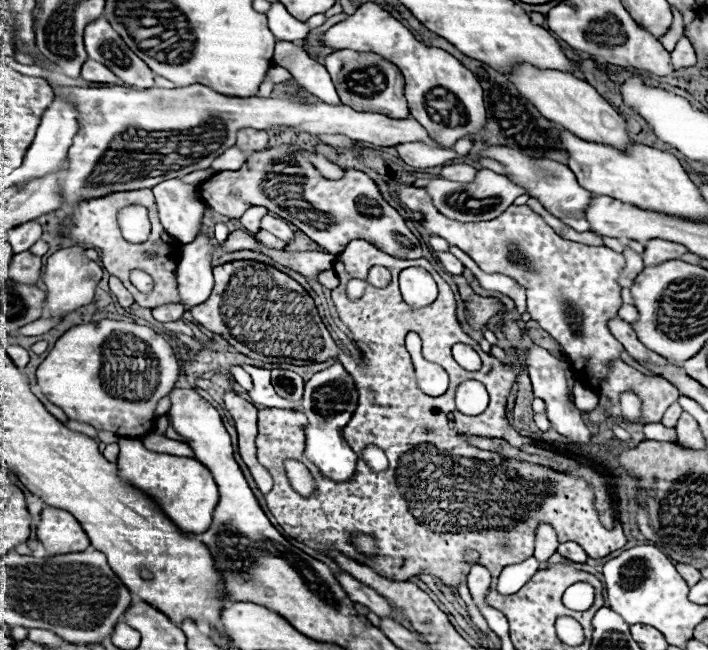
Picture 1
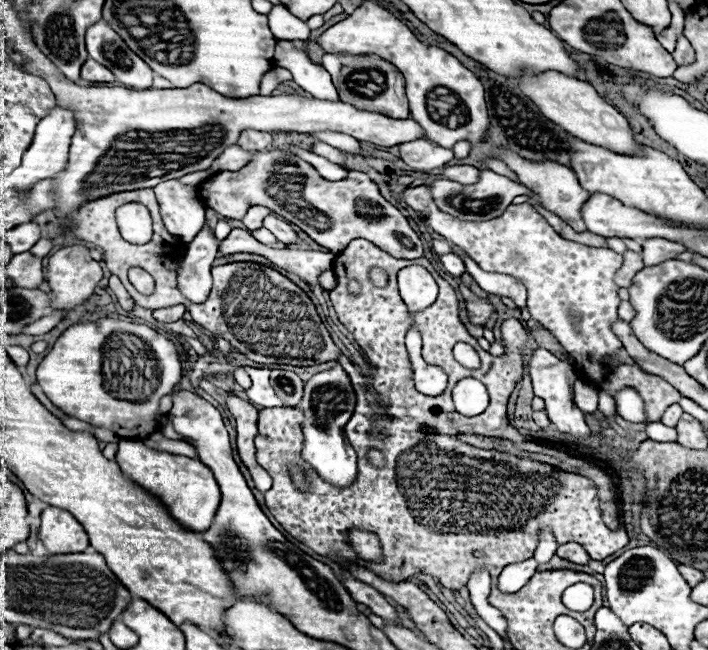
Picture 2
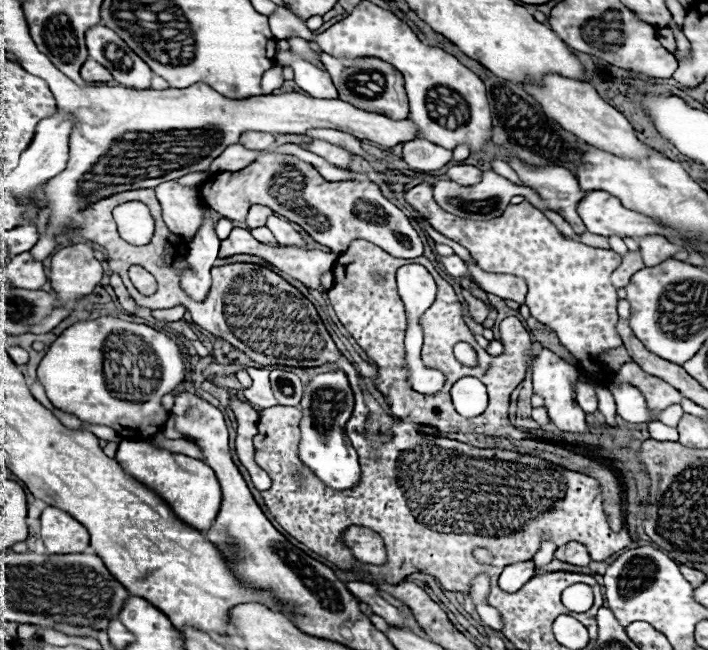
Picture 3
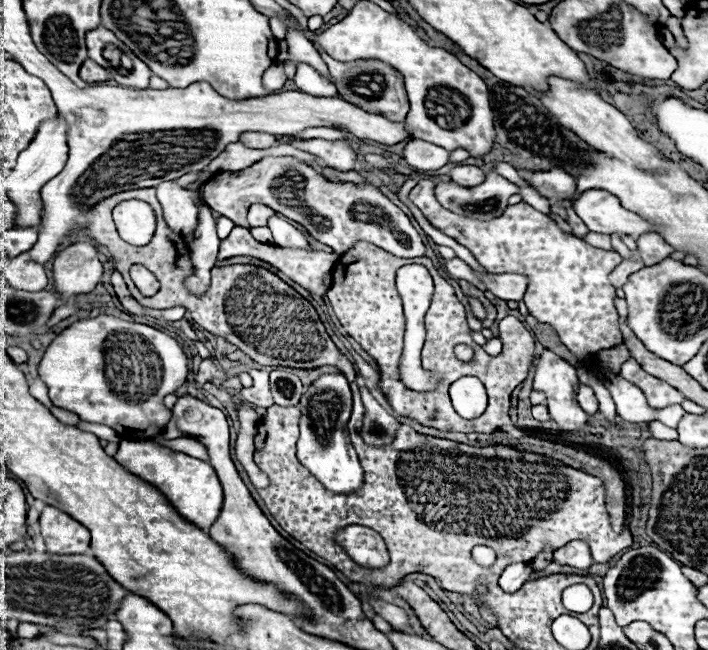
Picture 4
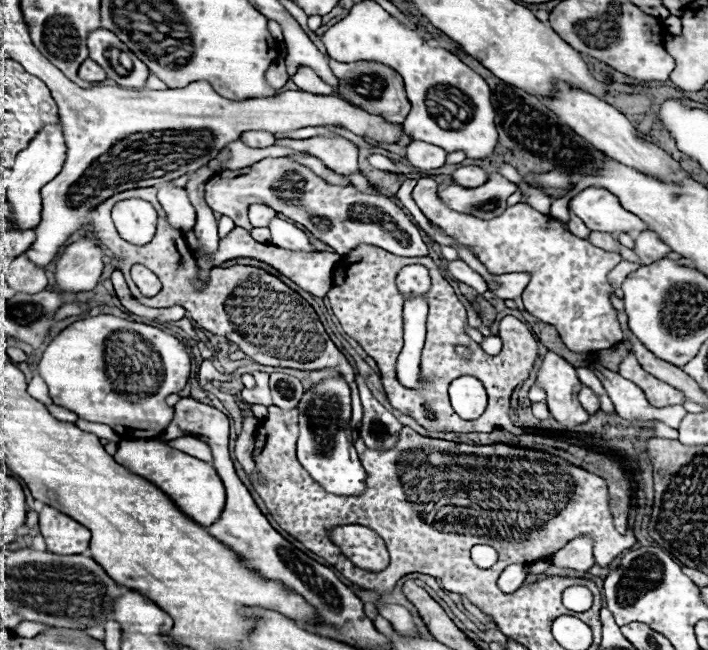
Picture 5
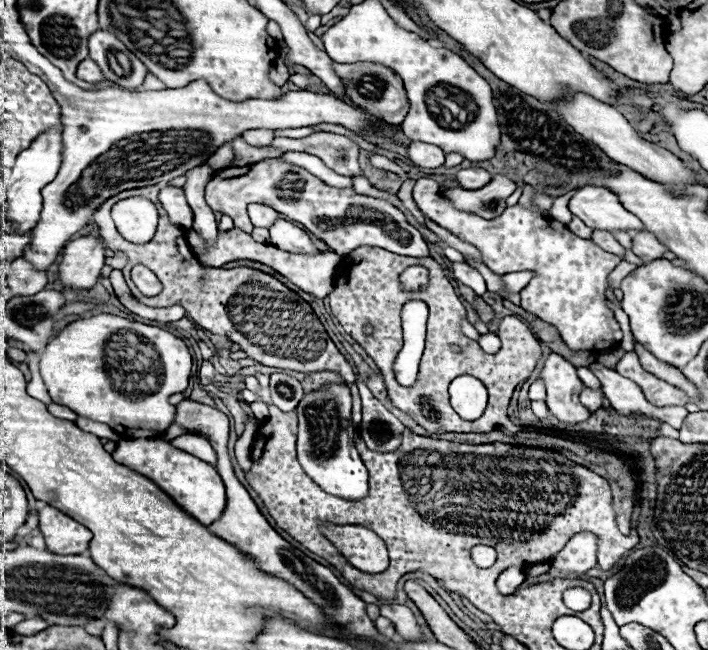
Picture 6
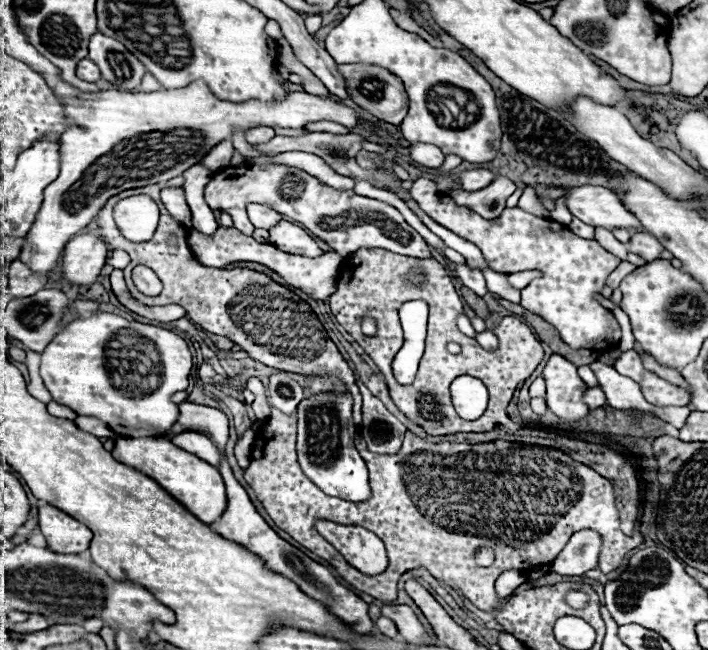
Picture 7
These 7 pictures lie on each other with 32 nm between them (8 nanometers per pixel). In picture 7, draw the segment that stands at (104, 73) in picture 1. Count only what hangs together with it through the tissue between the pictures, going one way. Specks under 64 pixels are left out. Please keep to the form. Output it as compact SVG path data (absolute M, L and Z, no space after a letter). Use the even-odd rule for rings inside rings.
M84 58L76 66L76 76L86 82L96 82L96 80L100 80L100 70L96 68L96 64L92 64L92 60Z

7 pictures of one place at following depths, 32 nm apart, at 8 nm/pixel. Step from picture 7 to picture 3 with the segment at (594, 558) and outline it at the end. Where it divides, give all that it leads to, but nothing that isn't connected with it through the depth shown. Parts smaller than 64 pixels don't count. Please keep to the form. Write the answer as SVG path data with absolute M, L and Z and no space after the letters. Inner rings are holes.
M568 542L568 544L560 546L554 552L554 558L558 558L560 562L568 562L572 566L582 566L582 568L592 562L592 558L588 554L588 548L582 542Z

